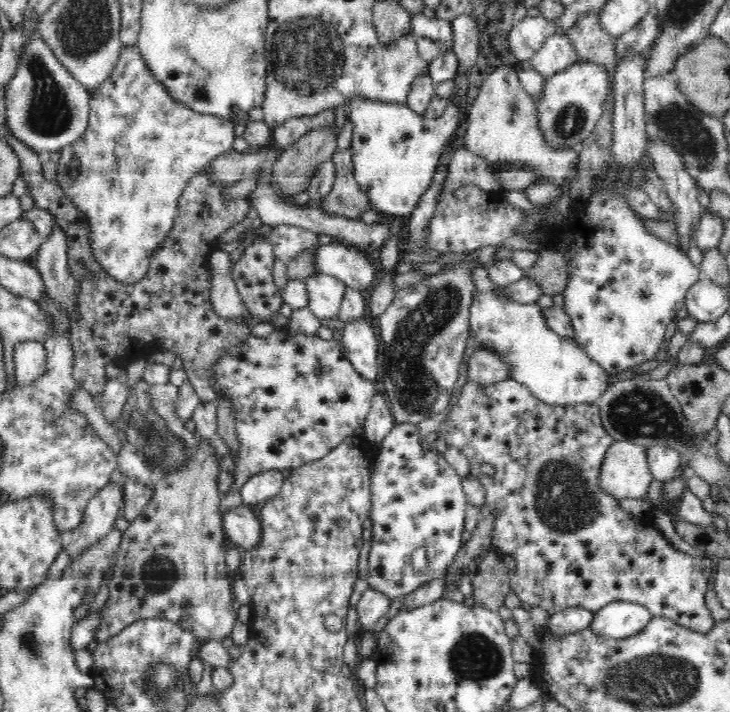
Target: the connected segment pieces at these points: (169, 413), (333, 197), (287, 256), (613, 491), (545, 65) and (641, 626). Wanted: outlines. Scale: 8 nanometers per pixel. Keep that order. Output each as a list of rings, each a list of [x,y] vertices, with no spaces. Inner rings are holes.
[[[155,384],[150,387],[149,395],[151,398],[151,408],[158,413],[176,437],[186,442],[186,446],[190,450],[196,449],[201,440],[196,434],[190,433],[185,423],[178,417],[176,413],[176,402],[179,395],[179,387],[170,384]]]
[[[337,149],[331,159],[335,164],[336,178],[330,194],[321,198],[321,211],[359,220],[362,212],[371,209],[371,204],[370,197],[359,189],[354,178],[354,151]]]
[[[277,225],[268,234],[268,240],[272,245],[274,255],[272,274],[275,275],[276,286],[283,290],[289,281],[285,274],[290,260],[304,250],[317,248],[318,235],[296,226]]]
[[[614,441],[601,463],[598,485],[603,493],[620,502],[625,499],[645,499],[655,478],[648,467],[646,448],[632,441]]]
[[[559,34],[550,36],[530,59],[531,68],[536,69],[536,72],[544,79],[557,74],[556,72],[562,72],[564,68],[568,68],[576,62],[579,62],[578,53],[576,53],[572,41]]]
[[[615,602],[606,608],[594,611],[590,629],[597,635],[613,639],[625,639],[642,633],[653,614],[635,602]]]

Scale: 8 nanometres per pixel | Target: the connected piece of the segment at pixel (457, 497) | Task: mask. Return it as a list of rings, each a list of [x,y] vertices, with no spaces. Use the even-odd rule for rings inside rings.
[[[395,422],[393,430],[386,436],[381,450],[374,455],[375,462],[371,469],[371,519],[372,544],[368,560],[368,575],[366,580],[369,588],[376,589],[388,598],[394,599],[414,593],[415,589],[427,582],[442,579],[448,574],[456,554],[462,546],[462,532],[465,530],[465,510],[467,506],[463,480],[456,470],[448,464],[443,454],[424,450],[419,438],[419,428],[416,425],[398,425]],[[428,546],[436,556],[428,560],[428,566],[416,573],[412,563],[412,554]]]

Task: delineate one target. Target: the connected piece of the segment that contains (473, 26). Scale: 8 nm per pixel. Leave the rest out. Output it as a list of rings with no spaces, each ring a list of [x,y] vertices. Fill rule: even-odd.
[[[460,14],[451,21],[452,24],[452,52],[458,57],[458,70],[455,78],[460,79],[463,74],[476,64],[478,50],[480,50],[480,30],[475,16]]]

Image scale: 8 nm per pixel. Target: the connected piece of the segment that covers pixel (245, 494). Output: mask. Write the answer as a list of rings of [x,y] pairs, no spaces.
[[[278,470],[265,471],[250,477],[240,491],[242,504],[249,507],[276,497],[276,494],[281,492],[284,482],[284,474]]]

